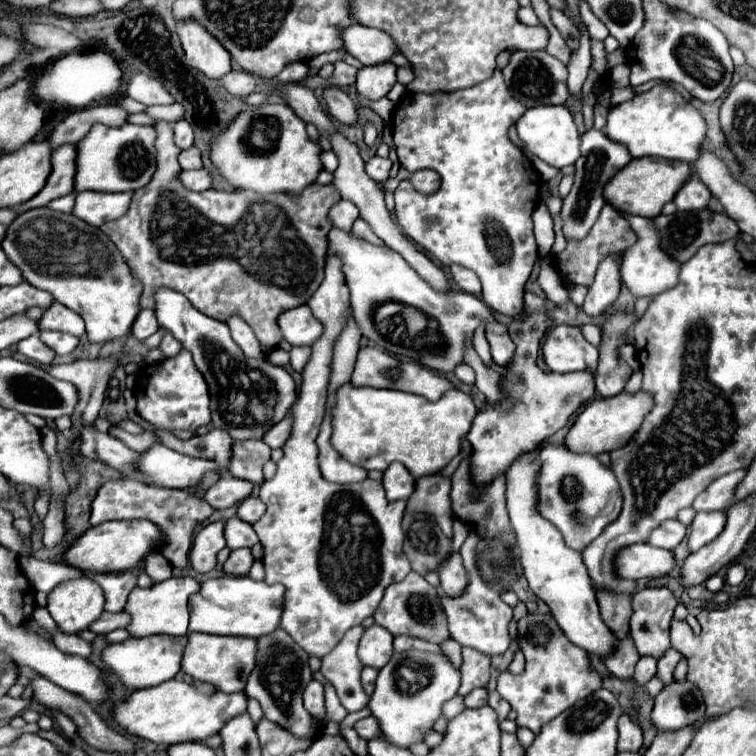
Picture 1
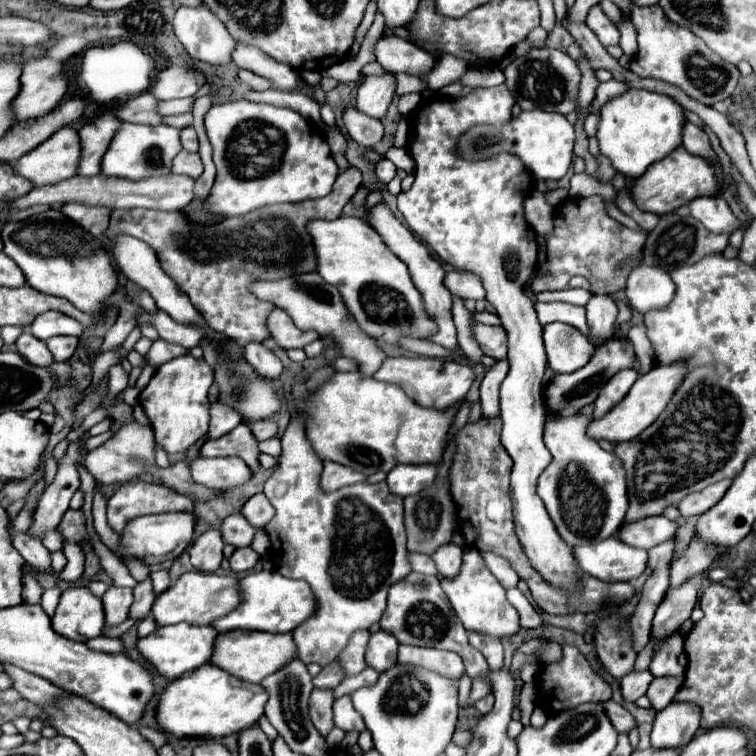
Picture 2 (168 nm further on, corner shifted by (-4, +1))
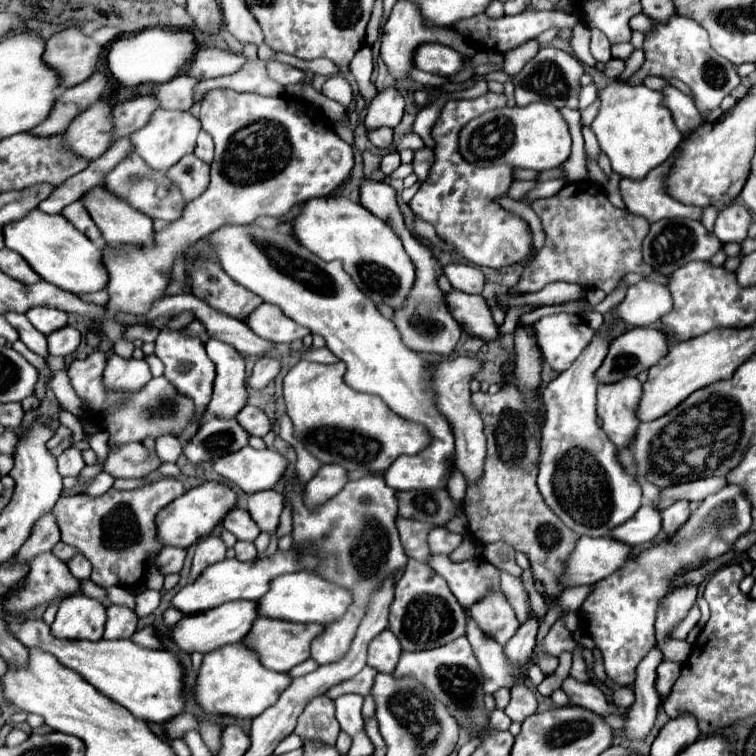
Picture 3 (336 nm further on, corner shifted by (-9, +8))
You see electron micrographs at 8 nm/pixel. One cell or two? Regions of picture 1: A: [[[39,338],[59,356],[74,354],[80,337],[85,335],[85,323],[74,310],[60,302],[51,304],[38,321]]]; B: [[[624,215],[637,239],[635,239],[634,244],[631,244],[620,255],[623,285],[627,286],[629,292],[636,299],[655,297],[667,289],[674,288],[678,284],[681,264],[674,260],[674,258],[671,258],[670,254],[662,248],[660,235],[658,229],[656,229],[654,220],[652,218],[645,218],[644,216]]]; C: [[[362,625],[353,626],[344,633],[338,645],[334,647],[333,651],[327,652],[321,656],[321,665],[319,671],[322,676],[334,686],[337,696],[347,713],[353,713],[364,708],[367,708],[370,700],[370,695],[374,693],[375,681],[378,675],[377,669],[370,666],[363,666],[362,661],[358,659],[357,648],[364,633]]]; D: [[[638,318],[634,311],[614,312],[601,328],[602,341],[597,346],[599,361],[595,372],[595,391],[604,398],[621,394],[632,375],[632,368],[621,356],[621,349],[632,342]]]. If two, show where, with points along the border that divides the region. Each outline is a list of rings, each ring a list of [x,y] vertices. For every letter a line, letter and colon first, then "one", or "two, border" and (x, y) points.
A: two, border (40, 331), (42, 329), (66, 331), (79, 338)
B: one
C: two, border (365, 666), (360, 672), (360, 681), (362, 688), (369, 695)
D: one

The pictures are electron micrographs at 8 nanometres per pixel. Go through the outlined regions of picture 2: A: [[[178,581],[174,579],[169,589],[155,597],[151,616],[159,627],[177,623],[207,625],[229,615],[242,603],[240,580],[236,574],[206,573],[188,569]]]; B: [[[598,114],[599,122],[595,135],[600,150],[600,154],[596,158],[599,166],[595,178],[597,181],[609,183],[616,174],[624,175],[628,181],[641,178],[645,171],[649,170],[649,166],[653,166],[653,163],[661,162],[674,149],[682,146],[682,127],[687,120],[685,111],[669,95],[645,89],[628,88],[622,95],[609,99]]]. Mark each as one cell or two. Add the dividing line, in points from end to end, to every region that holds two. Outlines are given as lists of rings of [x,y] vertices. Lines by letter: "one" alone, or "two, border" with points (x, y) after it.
A: one
B: two, border (600, 154), (606, 158), (610, 166), (617, 173)

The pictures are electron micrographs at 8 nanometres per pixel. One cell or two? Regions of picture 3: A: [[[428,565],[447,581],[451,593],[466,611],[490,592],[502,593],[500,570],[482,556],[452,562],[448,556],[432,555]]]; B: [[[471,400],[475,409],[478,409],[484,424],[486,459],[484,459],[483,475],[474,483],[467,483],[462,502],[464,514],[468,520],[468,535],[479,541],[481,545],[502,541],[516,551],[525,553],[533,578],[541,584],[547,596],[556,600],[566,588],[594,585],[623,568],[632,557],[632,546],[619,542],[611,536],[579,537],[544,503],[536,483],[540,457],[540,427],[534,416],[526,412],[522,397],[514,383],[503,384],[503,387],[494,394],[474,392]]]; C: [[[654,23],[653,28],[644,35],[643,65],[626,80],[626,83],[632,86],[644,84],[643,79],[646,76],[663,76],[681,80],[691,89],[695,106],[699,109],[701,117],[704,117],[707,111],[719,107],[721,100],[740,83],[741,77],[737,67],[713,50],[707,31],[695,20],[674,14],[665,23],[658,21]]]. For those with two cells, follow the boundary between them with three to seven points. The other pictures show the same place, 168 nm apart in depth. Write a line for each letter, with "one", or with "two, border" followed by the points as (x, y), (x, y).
A: one
B: two, border (580, 537), (567, 557), (560, 578), (560, 581), (566, 587)
C: one

